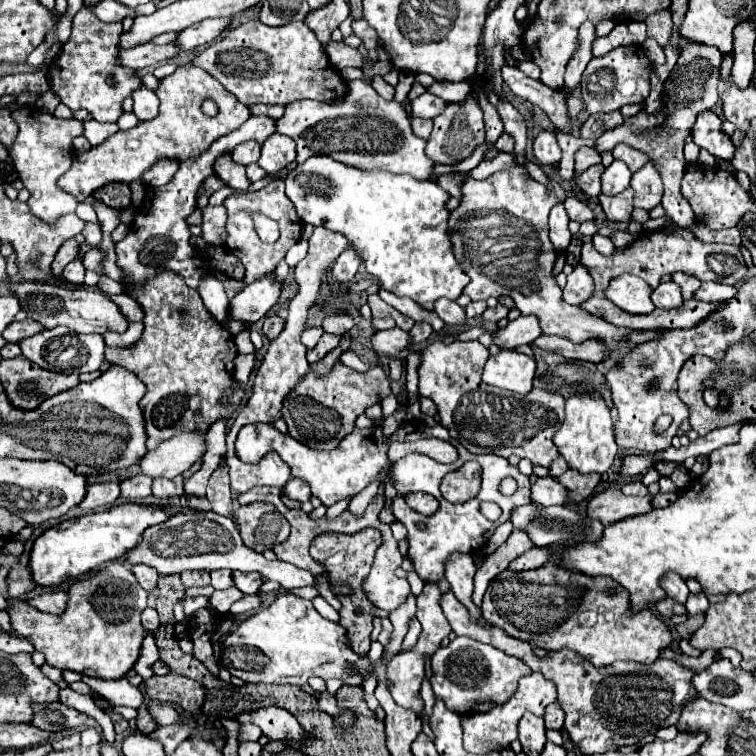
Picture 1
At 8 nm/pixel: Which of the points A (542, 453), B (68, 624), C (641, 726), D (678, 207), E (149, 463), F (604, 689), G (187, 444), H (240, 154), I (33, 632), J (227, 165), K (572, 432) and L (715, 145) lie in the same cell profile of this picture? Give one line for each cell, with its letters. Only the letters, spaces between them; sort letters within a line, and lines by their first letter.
A
B I
C F
D
E G
H
J
K
L

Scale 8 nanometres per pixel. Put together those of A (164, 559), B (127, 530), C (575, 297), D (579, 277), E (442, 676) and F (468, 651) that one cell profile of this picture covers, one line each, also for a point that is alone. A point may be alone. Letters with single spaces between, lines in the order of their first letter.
A
B
C D
E F

